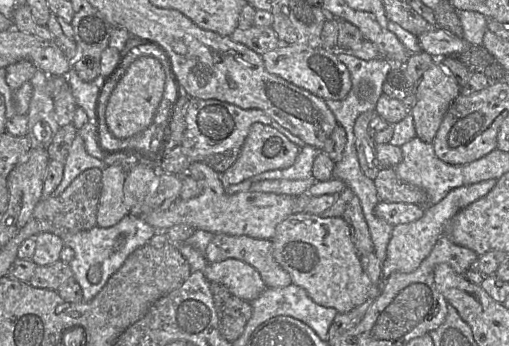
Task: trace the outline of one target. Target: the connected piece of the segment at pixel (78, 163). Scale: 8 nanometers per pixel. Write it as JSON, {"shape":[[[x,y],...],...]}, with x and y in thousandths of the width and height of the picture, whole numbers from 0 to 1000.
{"shape":[[[151,387],[126,465],[122,520],[104,552],[102,566],[118,564],[136,532],[169,488],[194,486],[200,491],[204,483],[202,460],[193,460],[173,445],[161,396]]]}

